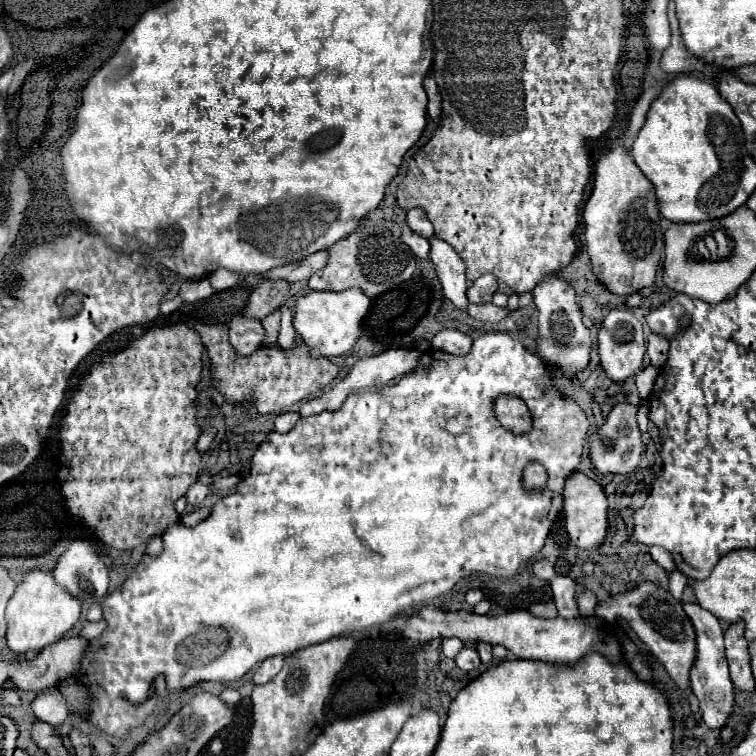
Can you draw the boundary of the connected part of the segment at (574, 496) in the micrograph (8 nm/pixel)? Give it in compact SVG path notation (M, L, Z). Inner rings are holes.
M572 473L572 477L568 477L568 481L564 483L564 527L570 535L570 539L580 547L580 549L598 549L606 537L608 531L608 515L606 515L606 495L602 491L602 487L586 477L584 473Z

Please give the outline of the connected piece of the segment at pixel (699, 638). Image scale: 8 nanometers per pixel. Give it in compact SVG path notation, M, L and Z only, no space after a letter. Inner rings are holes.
M675 570L669 576L669 592L684 607L684 611L690 617L694 631L696 631L696 661L692 665L692 691L700 701L702 719L710 729L720 729L724 725L724 721L728 719L732 705L734 705L734 685L730 681L728 661L724 655L724 631L722 631L718 619L710 611L702 609L696 603L682 601L682 591L687 586L687 581L688 578L684 574Z

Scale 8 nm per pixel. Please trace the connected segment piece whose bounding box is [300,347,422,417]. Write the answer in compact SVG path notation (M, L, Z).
M400 347L400 349L388 349L388 351L382 351L380 355L372 355L372 357L366 357L366 359L360 359L352 369L350 373L338 383L334 385L330 391L326 391L324 395L320 397L314 397L310 401L306 401L302 407L300 407L300 415L302 417L310 417L310 415L318 415L322 411L336 411L340 409L340 405L344 403L344 399L350 395L350 393L356 393L356 391L366 391L370 387L378 387L378 385L386 385L398 377L404 377L408 373L412 373L412 369L416 369L418 365L418 359L420 359L422 351L418 349L408 349L408 347Z

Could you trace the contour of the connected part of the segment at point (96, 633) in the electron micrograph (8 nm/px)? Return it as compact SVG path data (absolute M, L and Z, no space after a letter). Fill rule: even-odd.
M104 619L96 623L86 621L82 626L79 635L90 641L93 638L99 637L104 632L104 629L106 629L106 622Z

